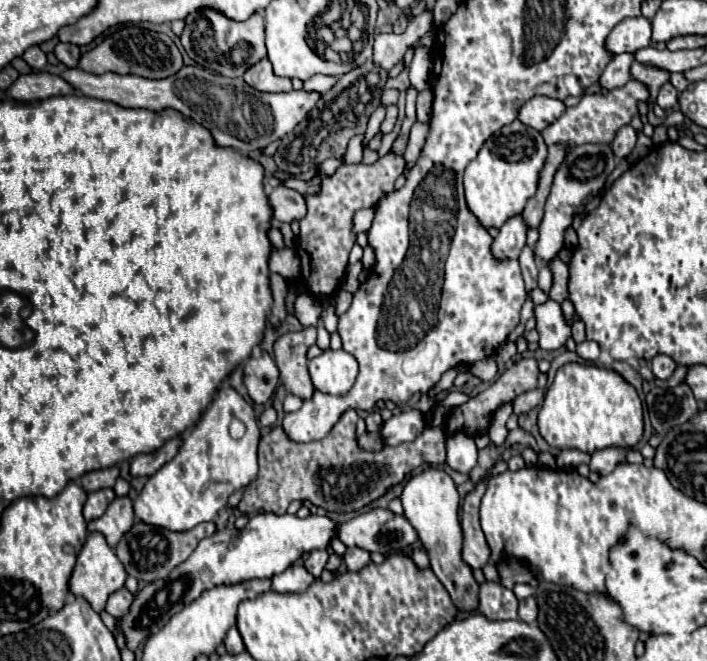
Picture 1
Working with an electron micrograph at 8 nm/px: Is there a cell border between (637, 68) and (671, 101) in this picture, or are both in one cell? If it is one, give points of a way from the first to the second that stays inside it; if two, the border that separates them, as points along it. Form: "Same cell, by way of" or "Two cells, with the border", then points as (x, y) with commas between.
Two cells, with the border (656, 104), (656, 99), (658, 93), (660, 92), (660, 89), (662, 88), (662, 85), (665, 85), (668, 81)

